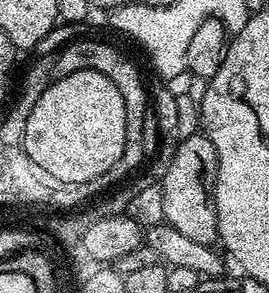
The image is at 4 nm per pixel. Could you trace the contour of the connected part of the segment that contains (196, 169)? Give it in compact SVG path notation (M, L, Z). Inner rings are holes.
M196 132L180 142L176 155L173 156L172 163L161 181L164 194L164 223L189 236L189 240L197 240L206 246L212 245L219 237L212 194L216 176L217 152L206 133Z

